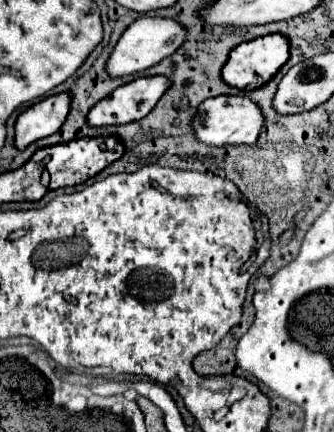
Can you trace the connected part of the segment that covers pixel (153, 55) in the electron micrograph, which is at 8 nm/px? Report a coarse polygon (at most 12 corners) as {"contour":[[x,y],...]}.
{"contour":[[138,17],[106,61],[110,77],[140,73],[184,43],[174,19]]}

